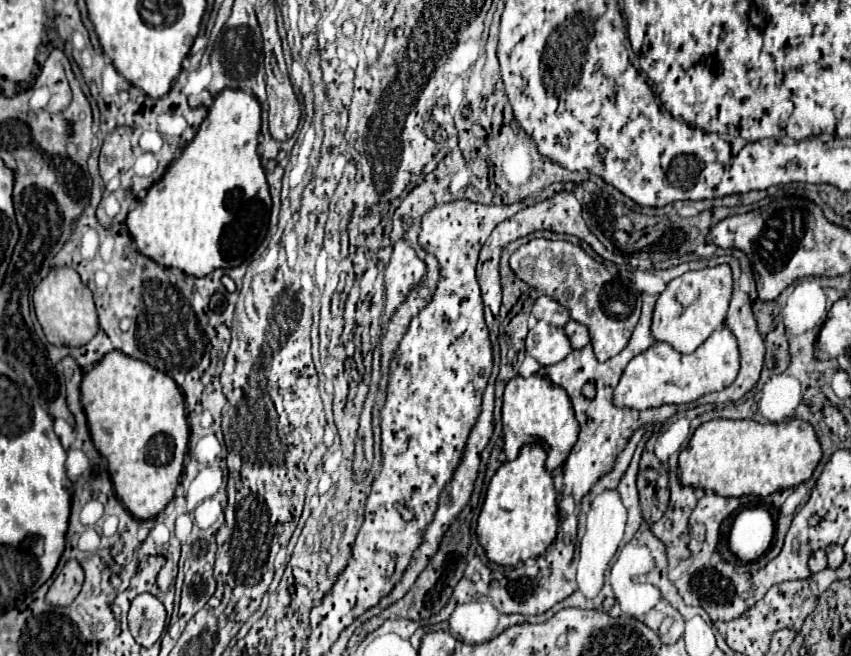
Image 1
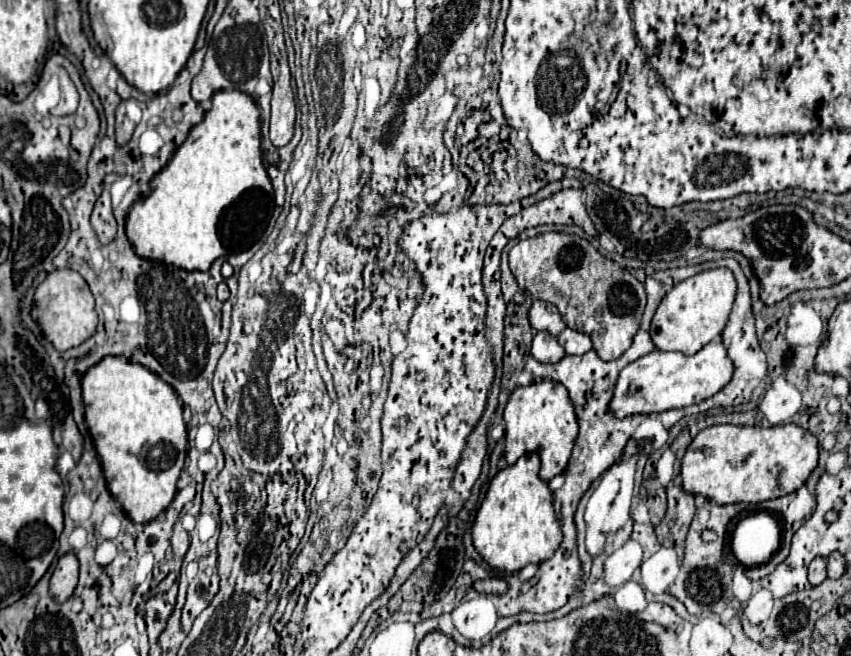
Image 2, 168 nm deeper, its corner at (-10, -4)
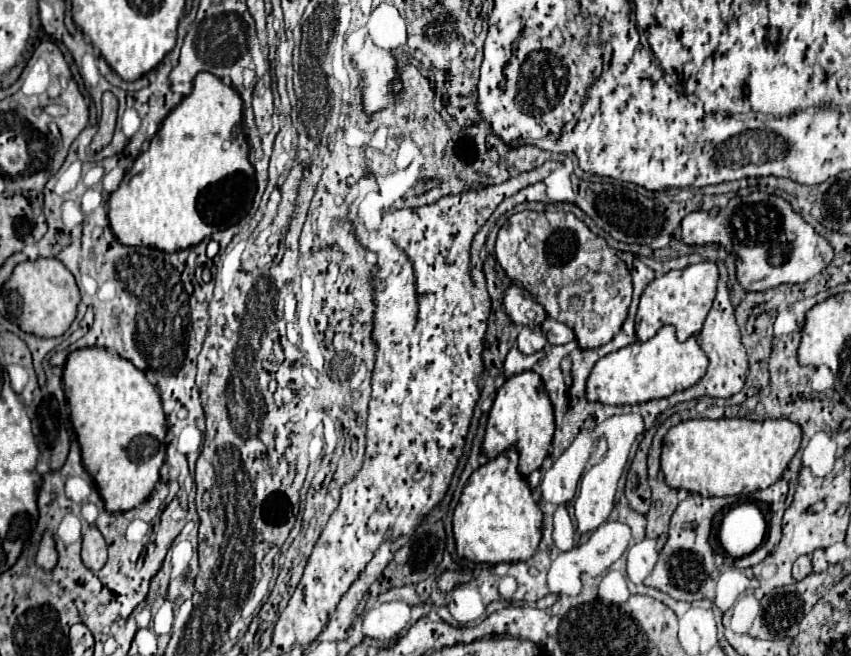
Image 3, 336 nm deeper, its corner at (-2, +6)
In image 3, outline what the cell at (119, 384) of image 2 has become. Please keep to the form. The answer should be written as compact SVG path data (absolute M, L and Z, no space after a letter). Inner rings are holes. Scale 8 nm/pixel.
M100 347L72 351L64 365L64 391L70 403L70 417L82 449L82 463L96 481L96 489L108 511L130 511L142 505L160 479L160 467L166 457L166 413L158 389L128 359L110 355Z

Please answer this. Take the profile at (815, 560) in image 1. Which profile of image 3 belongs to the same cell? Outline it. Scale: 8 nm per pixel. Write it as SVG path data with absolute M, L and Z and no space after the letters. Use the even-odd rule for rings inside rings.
M808 555L798 557L796 563L794 563L794 571L792 571L794 579L800 581L800 579L804 579L804 577L810 575L810 573L812 573L812 561L810 561L810 557L808 557Z

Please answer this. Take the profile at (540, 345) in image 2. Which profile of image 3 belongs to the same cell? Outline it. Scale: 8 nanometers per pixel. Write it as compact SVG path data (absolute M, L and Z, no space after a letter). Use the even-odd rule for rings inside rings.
M530 325L530 327L524 327L520 331L516 345L518 345L518 349L522 353L536 353L536 351L540 351L546 345L546 337L544 337L540 327Z

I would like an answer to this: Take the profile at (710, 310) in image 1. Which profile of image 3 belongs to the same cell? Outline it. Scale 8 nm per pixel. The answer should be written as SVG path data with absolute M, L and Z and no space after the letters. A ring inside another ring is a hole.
M702 261L698 265L688 265L678 271L668 271L656 277L642 293L638 313L636 313L636 335L638 341L648 341L664 325L674 325L678 341L686 341L700 333L708 311L712 309L718 285L718 267L712 261Z

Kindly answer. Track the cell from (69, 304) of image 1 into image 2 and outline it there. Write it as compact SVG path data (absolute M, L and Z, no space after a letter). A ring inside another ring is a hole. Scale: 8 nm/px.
M56 269L48 273L48 277L34 291L32 319L38 323L44 337L58 351L78 347L88 337L92 337L96 331L98 317L94 311L94 297L88 289L88 283L82 279L82 275L72 269Z

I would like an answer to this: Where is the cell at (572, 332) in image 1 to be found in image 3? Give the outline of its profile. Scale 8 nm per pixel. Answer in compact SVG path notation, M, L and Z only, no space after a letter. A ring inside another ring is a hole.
M546 317L546 321L542 323L542 333L546 335L548 343L552 343L552 345L570 343L576 337L574 331L568 325L564 325L564 323L560 323L560 321L552 319L552 317Z

